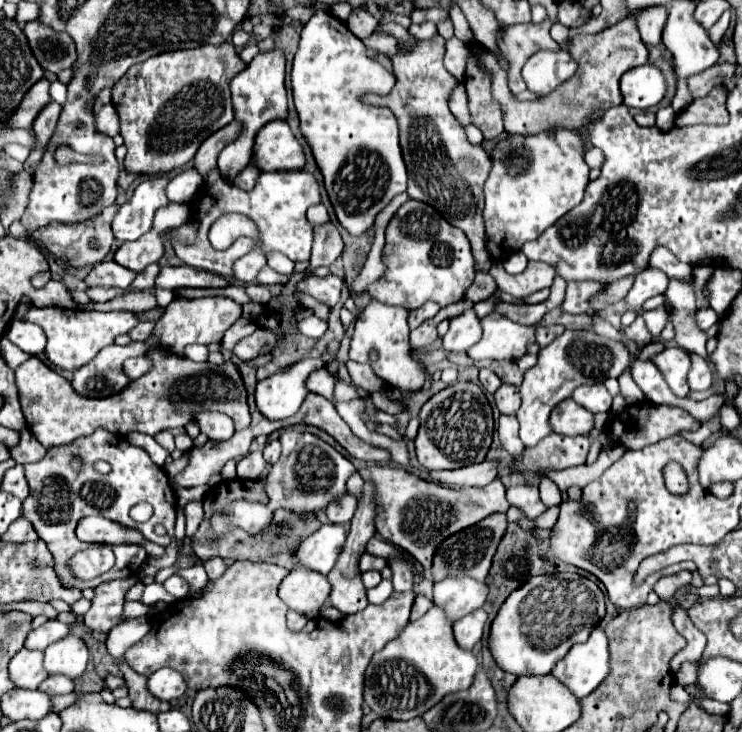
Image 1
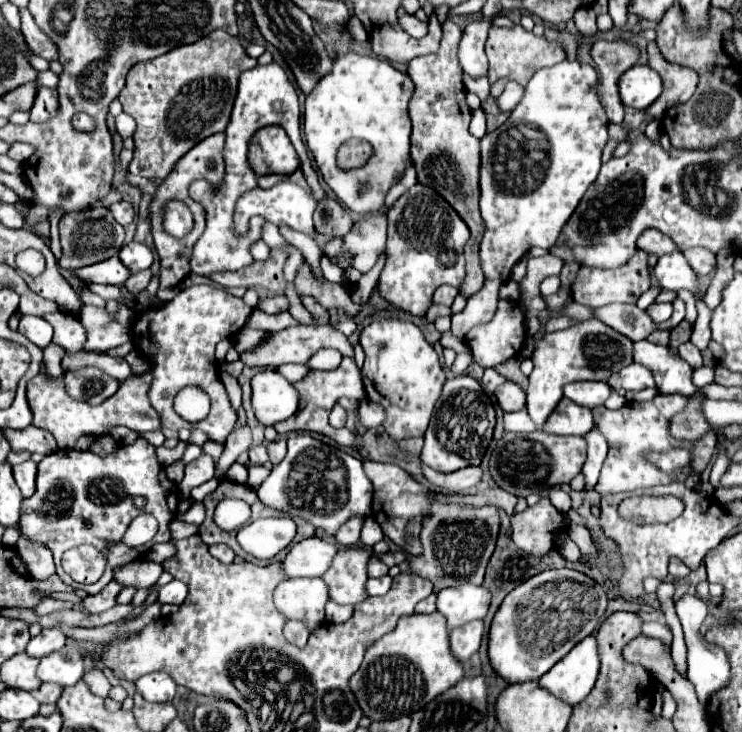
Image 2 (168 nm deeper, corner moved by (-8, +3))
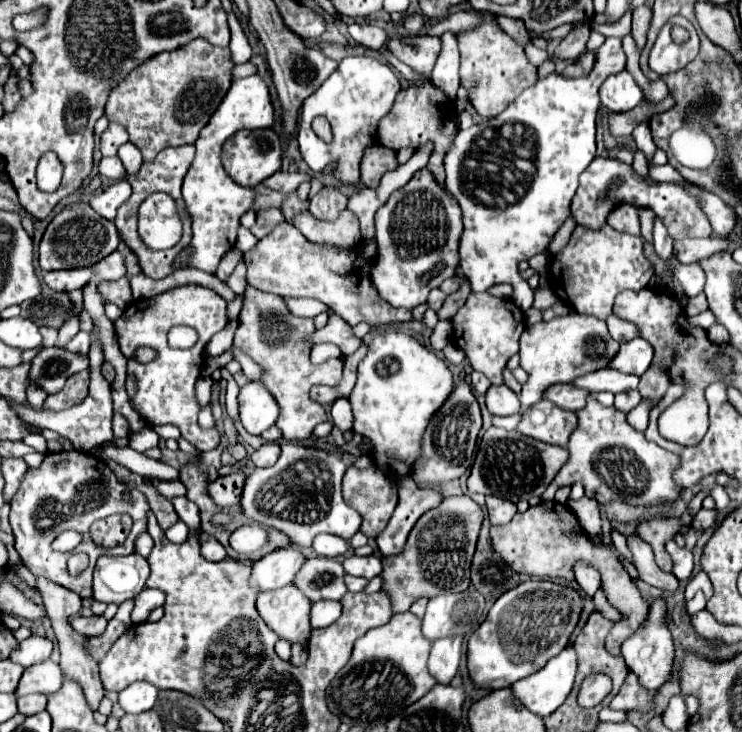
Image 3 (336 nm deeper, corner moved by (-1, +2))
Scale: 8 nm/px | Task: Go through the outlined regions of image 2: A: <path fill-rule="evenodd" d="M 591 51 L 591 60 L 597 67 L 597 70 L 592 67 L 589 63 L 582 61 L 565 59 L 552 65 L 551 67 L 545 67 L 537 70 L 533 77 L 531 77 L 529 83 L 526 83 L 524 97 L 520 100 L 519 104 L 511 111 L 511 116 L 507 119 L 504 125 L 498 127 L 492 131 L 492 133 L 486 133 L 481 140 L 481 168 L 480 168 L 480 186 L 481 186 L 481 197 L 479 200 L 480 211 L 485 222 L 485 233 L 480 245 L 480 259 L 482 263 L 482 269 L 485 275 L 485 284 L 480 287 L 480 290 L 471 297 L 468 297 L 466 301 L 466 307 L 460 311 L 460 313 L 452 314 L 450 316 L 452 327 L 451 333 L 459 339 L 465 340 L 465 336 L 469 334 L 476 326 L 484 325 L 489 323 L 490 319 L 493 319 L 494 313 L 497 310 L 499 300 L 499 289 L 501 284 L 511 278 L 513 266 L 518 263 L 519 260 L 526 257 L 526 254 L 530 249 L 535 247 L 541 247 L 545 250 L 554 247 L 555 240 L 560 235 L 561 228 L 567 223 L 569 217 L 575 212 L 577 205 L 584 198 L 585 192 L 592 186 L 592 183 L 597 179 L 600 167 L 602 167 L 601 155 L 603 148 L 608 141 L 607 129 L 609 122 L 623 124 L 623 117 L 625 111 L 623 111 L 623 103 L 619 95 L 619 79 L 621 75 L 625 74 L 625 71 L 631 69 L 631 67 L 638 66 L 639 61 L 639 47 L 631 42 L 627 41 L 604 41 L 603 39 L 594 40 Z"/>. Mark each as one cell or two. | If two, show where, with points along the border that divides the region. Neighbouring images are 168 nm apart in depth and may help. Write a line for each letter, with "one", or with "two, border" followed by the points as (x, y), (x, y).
A: two, border (596, 70), (595, 92), (609, 121)

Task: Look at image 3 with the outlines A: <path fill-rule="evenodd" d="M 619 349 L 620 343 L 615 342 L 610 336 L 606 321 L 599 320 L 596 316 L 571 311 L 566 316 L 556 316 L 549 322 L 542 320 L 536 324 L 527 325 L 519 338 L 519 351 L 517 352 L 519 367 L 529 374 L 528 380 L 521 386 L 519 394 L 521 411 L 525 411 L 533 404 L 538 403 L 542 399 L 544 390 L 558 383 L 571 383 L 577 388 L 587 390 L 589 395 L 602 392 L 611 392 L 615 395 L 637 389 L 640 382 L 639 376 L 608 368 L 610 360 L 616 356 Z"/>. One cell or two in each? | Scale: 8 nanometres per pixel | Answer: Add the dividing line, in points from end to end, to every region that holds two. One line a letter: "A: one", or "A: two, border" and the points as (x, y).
A: two, border (607, 367), (579, 375), (570, 382)

